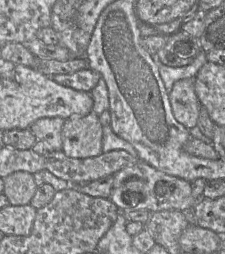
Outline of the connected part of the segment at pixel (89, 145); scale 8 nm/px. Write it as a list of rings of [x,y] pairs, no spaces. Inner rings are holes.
[[[93,111],[87,115],[73,115],[62,127],[62,151],[71,158],[90,158],[102,151],[103,128]]]

